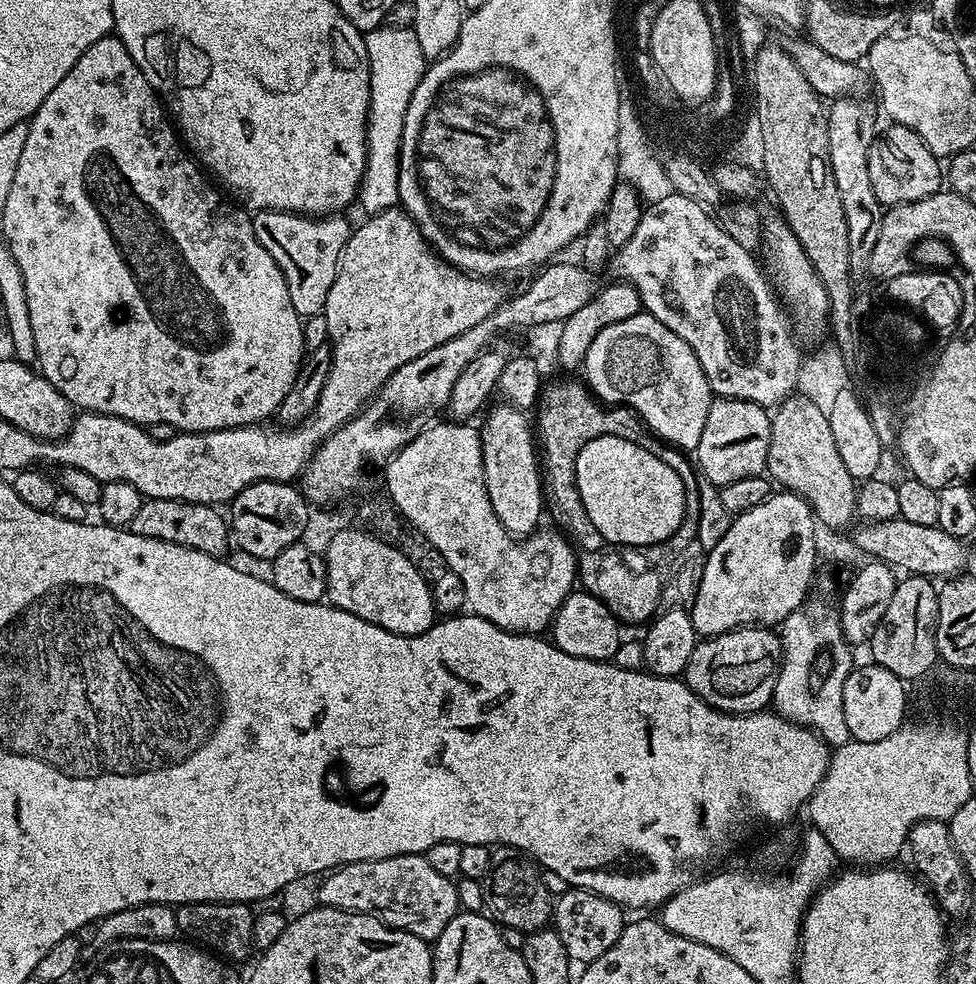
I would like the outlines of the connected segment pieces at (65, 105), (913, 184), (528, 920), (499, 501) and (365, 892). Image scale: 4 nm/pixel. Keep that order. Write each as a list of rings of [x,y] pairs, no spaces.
[[[109,34],[103,36],[98,42],[94,42],[94,46],[90,46],[90,50],[86,50],[86,54],[82,54],[82,58],[78,58],[78,62],[74,62],[70,74],[66,74],[66,78],[62,78],[62,82],[58,82],[58,86],[54,86],[54,90],[50,90],[50,94],[46,94],[46,102],[42,102],[42,106],[38,106],[38,110],[31,120],[27,121],[27,126],[26,146],[22,150],[22,158],[18,162],[18,171],[14,173],[14,183],[10,185],[10,194],[6,197],[6,214],[2,218],[2,224],[4,224],[5,236],[3,239],[6,241],[6,245],[13,254],[15,261],[18,262],[18,267],[22,272],[22,280],[25,282],[30,323],[34,330],[34,345],[37,346],[36,359],[39,371],[43,376],[71,402],[73,409],[97,412],[102,415],[114,415],[123,420],[132,420],[135,424],[141,426],[169,424],[176,428],[177,433],[213,432],[214,430],[226,430],[227,428],[237,428],[247,424],[264,424],[267,421],[267,416],[275,417],[280,411],[280,403],[284,401],[286,394],[290,394],[290,390],[296,385],[296,376],[306,359],[303,340],[304,325],[301,316],[294,310],[294,302],[290,302],[290,290],[286,290],[286,278],[282,274],[282,270],[274,262],[274,258],[270,258],[270,254],[266,254],[262,242],[258,242],[258,238],[254,234],[252,216],[239,203],[233,202],[231,199],[228,201],[223,196],[225,193],[205,175],[201,165],[182,147],[181,141],[178,139],[177,129],[174,127],[165,105],[160,97],[156,95],[156,91],[150,86],[150,82],[142,74],[142,70],[138,70],[134,58],[130,58],[130,54],[126,50],[124,43],[121,42],[120,37]]]
[[[889,123],[888,129],[881,131],[876,141],[870,146],[870,183],[874,186],[874,194],[878,194],[878,202],[881,206],[905,204],[906,202],[918,202],[922,198],[932,196],[942,188],[942,164],[935,154],[910,130],[901,124]]]
[[[497,847],[490,858],[490,870],[485,874],[482,881],[484,886],[484,906],[487,915],[495,920],[497,925],[513,927],[524,933],[536,932],[539,928],[549,927],[554,916],[554,897],[542,882],[540,873],[541,869],[524,853],[518,851],[517,848]]]
[[[500,402],[500,405],[489,414],[484,420],[484,425],[479,425],[478,431],[480,434],[480,441],[482,442],[482,462],[484,463],[484,488],[488,492],[490,498],[490,506],[494,506],[494,514],[498,518],[498,522],[502,522],[502,526],[509,534],[517,538],[527,538],[537,531],[536,528],[540,524],[540,515],[543,517],[546,512],[546,505],[544,503],[544,497],[542,495],[542,468],[538,463],[538,444],[534,439],[534,428],[530,423],[521,409],[514,407],[512,404],[507,402]]]
[[[424,854],[343,864],[341,868],[329,871],[321,880],[324,881],[316,888],[317,905],[378,916],[391,928],[401,928],[429,942],[435,942],[442,930],[446,930],[446,922],[461,911],[457,881],[438,874]]]

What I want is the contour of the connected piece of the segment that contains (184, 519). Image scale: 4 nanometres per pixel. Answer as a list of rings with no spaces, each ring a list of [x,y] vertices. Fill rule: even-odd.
[[[170,498],[145,499],[144,505],[134,514],[130,531],[142,534],[142,538],[158,538],[162,542],[174,542],[174,546],[186,546],[190,550],[202,550],[202,554],[223,557],[230,544],[230,524],[219,507],[211,504],[195,504]]]

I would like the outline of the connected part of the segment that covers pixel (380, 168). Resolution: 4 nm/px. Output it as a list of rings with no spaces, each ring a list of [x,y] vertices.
[[[381,26],[365,35],[366,54],[370,62],[370,106],[368,107],[368,153],[364,177],[360,179],[358,204],[365,208],[365,213],[385,212],[388,208],[397,207],[400,203],[398,194],[398,162],[402,146],[402,126],[406,122],[406,109],[410,106],[410,98],[414,98],[414,90],[418,90],[418,82],[422,82],[426,61],[422,54],[422,46],[418,46],[418,38],[408,26]]]

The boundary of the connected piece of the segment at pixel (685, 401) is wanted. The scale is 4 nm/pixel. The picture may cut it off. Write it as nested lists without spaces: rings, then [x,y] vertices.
[[[641,310],[629,320],[608,325],[602,329],[594,342],[590,343],[584,358],[582,372],[588,375],[586,384],[601,401],[612,406],[623,406],[636,412],[640,419],[652,429],[657,437],[669,440],[676,450],[695,450],[698,438],[702,438],[702,426],[706,426],[706,414],[710,410],[714,393],[694,358],[694,350],[664,324],[657,324],[654,317]]]

